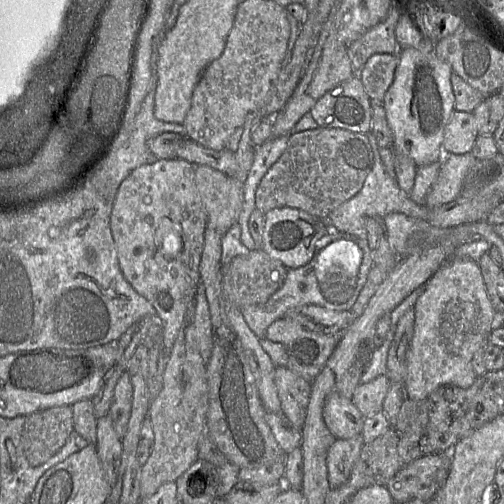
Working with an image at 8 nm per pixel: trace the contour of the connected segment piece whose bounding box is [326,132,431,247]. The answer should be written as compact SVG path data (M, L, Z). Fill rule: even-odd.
M371 132L367 135L374 152L373 168L364 180L358 193L330 212L330 215L326 218L332 225L333 231L338 231L337 234L343 237L354 239L359 247L363 245L362 242L365 240L367 234L367 229L364 225L365 216L374 216L382 219L390 213L402 212L413 219L427 220L431 211L426 206L417 205L409 196L403 194L397 184L396 178L391 177L386 172L379 156L377 143L372 137Z

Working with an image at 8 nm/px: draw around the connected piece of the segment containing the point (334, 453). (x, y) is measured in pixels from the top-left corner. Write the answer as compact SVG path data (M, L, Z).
M361 434L348 439L336 438L329 448L326 460L330 490L348 480L364 445Z

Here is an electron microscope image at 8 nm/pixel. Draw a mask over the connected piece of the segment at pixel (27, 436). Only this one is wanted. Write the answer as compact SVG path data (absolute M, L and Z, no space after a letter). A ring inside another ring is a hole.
M70 405L48 408L25 416L21 441L31 466L49 460L66 442L73 427Z

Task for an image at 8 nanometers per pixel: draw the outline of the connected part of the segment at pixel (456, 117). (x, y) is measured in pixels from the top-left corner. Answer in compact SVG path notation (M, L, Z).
M454 111L444 131L444 155L462 155L471 152L478 137L472 112Z

